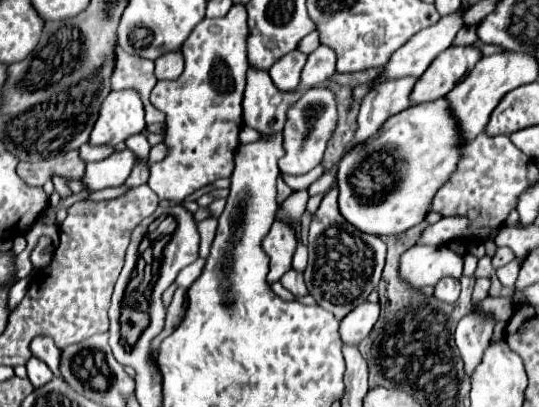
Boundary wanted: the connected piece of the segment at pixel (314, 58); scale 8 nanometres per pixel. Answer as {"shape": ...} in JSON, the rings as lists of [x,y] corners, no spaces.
{"shape":[[[319,46],[315,52],[307,56],[307,62],[301,72],[301,84],[296,91],[323,84],[335,74],[335,52],[327,46]]]}

